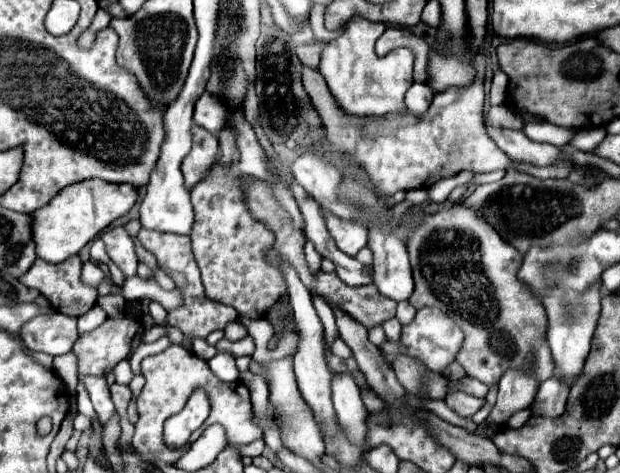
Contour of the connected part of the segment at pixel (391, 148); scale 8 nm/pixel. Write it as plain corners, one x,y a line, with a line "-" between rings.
475,57
477,81
465,89
447,89
437,93
429,105
429,109
421,115
405,113
389,113
385,117
353,117
347,115
331,95
323,75
317,67
301,65
303,87
323,121
327,147
331,151
339,151
355,157
355,161
363,167
375,191
381,197
391,197
397,191
423,189
433,185
439,177
451,177
463,169
473,169
477,173
489,173
497,169
517,167
519,171
527,171
539,179
565,179
575,167
567,167
563,163
553,167
531,167
513,163
489,137
485,127
485,93
483,93
483,75
485,75
485,57

